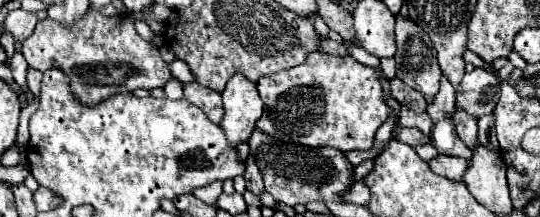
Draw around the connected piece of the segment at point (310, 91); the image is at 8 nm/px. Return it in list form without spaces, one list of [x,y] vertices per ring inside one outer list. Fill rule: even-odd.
[[[312,52],[304,64],[260,78],[258,92],[264,100],[264,114],[256,124],[258,130],[280,142],[294,142],[304,146],[334,146],[342,152],[370,150],[376,130],[388,120],[392,112],[392,108],[384,100],[376,70],[356,62],[352,56],[340,58],[324,52]]]

